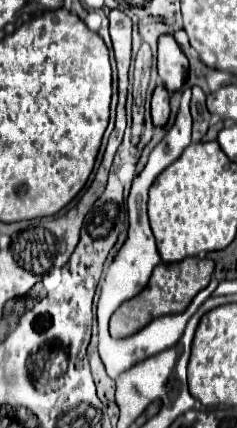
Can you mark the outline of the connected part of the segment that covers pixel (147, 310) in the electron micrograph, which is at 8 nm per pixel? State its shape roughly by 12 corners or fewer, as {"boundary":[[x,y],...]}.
{"boundary":[[212,259],[160,263],[146,289],[110,319],[130,337],[156,317],[184,313],[210,283]]}

